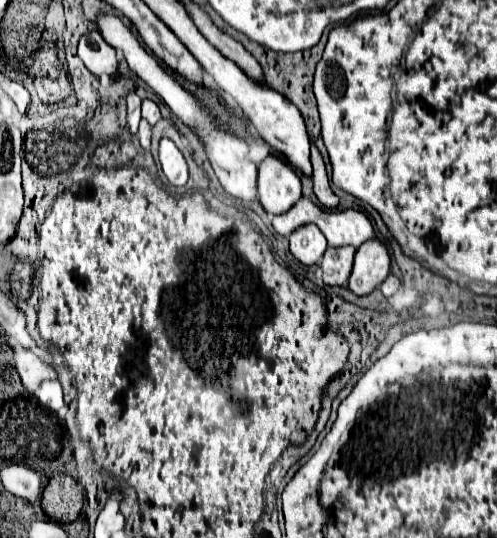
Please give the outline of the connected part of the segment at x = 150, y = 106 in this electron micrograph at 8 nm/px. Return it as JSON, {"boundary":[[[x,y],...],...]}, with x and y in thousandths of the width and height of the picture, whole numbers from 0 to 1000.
{"boundary":[[[288,186],[288,219],[304,230],[304,234],[312,234],[316,227],[320,227],[320,219],[324,219],[324,208],[320,208],[320,197],[308,190],[308,186]]]}

